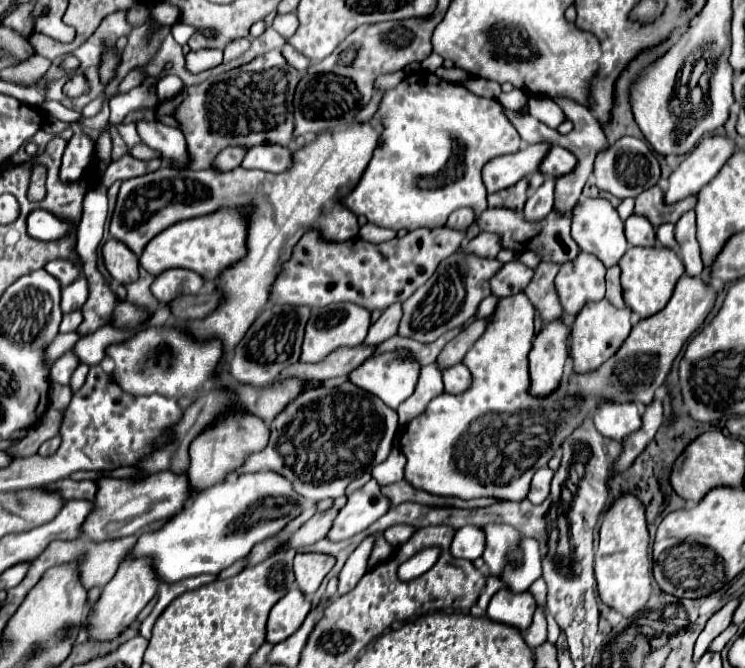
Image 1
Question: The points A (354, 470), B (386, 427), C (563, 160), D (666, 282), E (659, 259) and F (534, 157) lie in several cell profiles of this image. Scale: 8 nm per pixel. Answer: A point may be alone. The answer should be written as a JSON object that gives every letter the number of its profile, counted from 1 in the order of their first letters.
{"A":1,"B":1,"C":2,"D":3,"E":3,"F":4}

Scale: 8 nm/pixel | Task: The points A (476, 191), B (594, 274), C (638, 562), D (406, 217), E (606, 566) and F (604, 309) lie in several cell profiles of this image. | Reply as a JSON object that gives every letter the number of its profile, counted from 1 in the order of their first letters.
{"A":1,"B":2,"C":3,"D":1,"E":3,"F":4}

